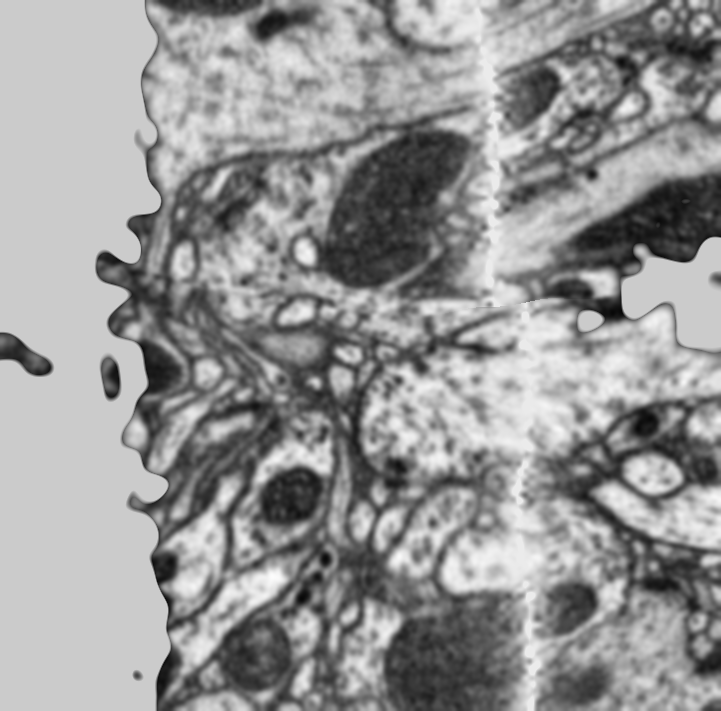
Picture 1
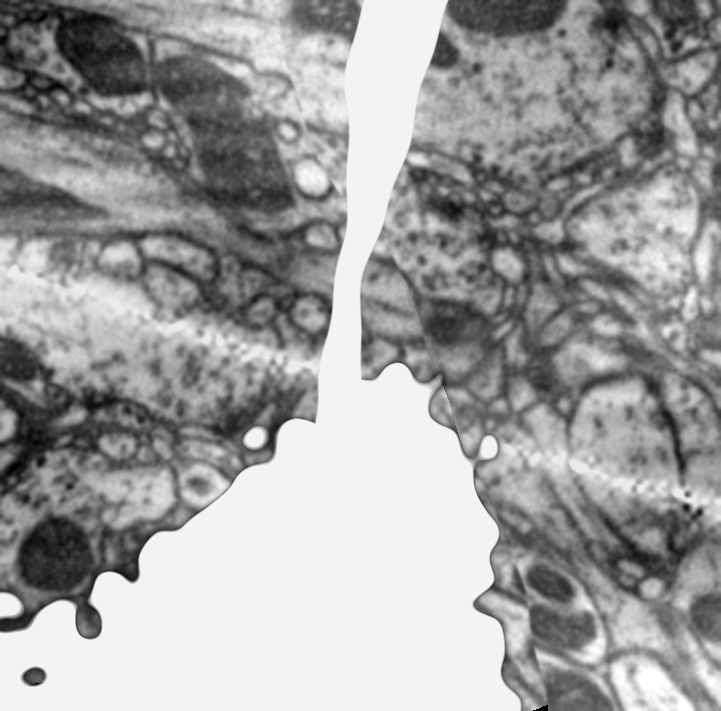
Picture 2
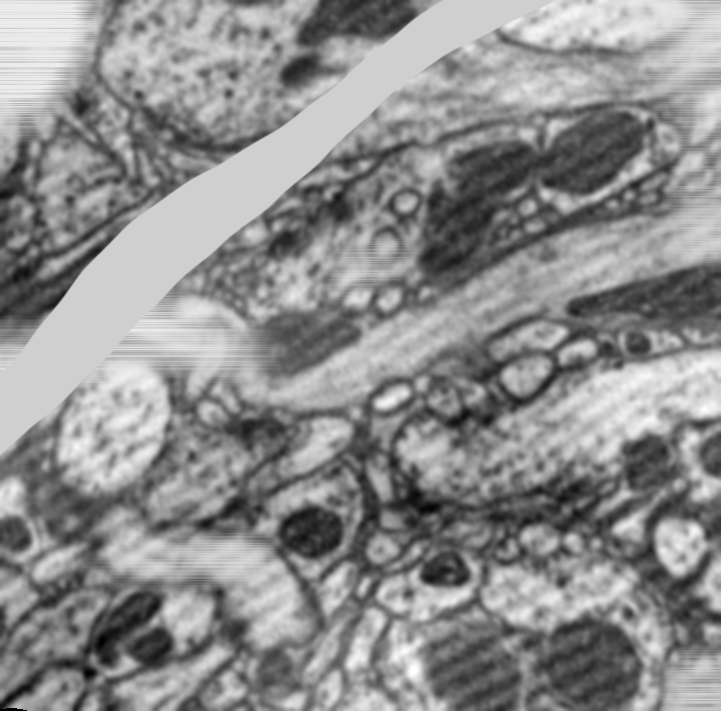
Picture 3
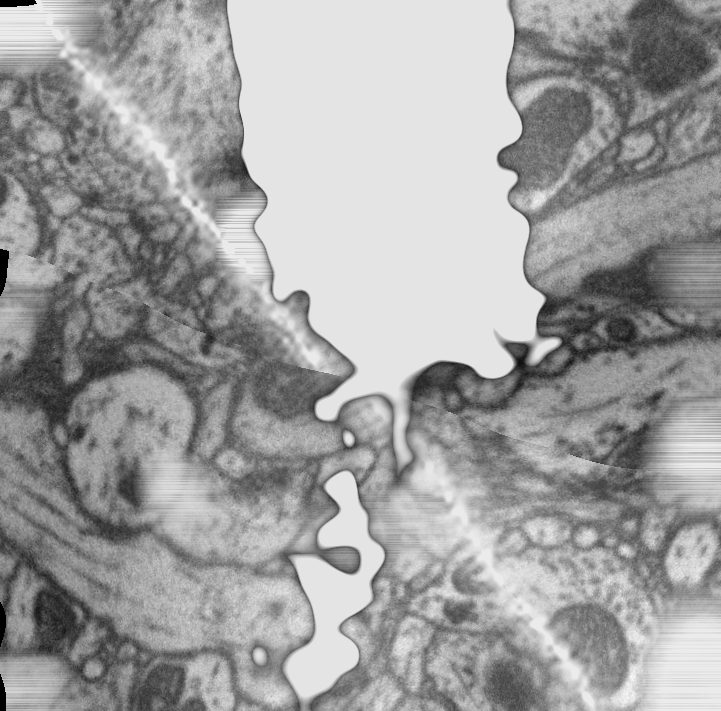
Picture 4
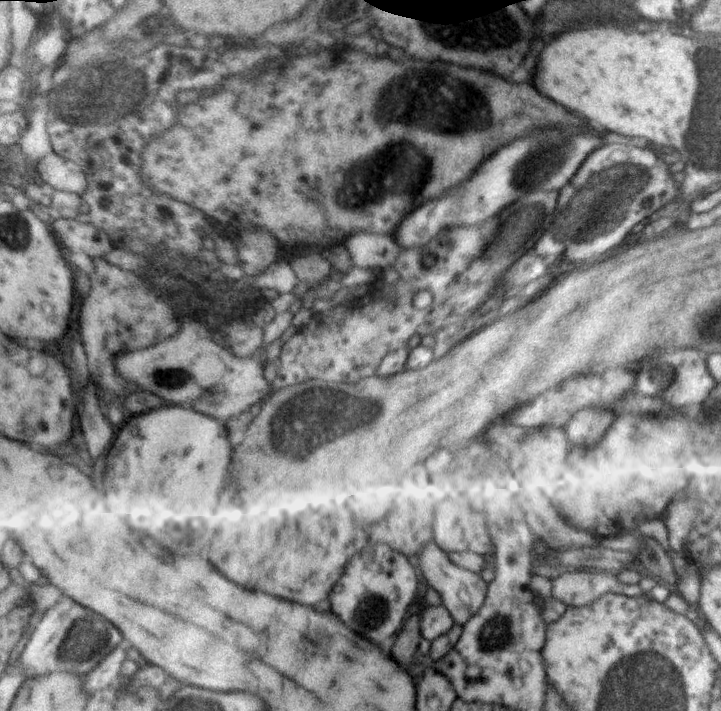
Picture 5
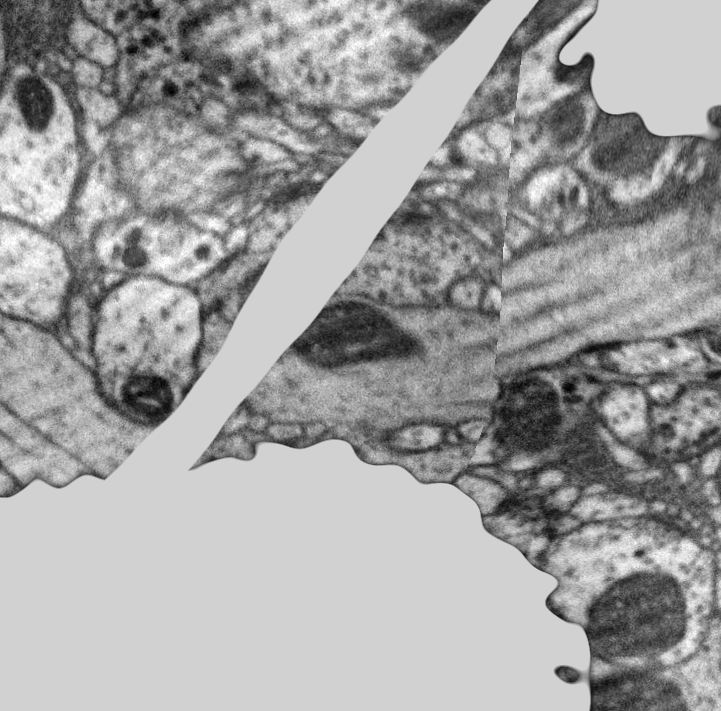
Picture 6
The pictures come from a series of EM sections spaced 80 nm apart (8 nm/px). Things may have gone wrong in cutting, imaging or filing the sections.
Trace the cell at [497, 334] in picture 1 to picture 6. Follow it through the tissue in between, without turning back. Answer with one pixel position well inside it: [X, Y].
[624, 409]

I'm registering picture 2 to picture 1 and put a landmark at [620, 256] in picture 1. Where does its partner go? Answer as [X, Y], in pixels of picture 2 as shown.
[29, 223]

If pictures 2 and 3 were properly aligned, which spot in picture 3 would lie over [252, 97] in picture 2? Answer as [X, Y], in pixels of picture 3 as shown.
[436, 172]

